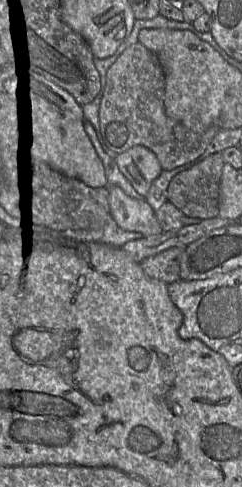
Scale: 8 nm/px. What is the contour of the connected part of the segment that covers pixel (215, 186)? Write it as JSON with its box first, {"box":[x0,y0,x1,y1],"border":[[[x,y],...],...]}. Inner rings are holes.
{"box":[168,153,224,220],"border":[[[214,153],[190,169],[181,171],[170,181],[168,201],[191,218],[206,220],[219,216],[220,184],[224,165],[222,154]]]}

